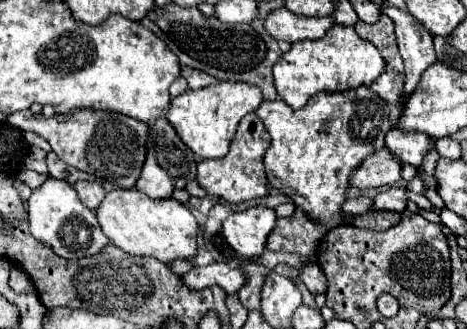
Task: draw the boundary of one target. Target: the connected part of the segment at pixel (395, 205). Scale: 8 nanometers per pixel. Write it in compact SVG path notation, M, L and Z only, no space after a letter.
M389 188L375 196L371 210L393 210L405 212L407 208L407 188Z

